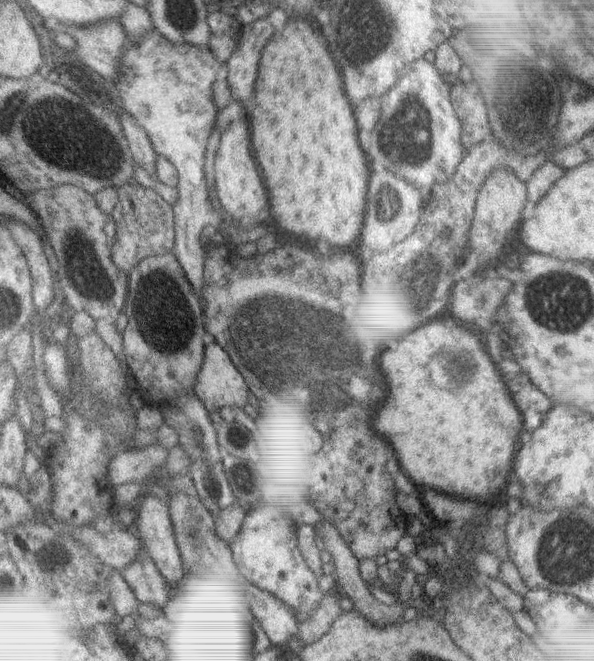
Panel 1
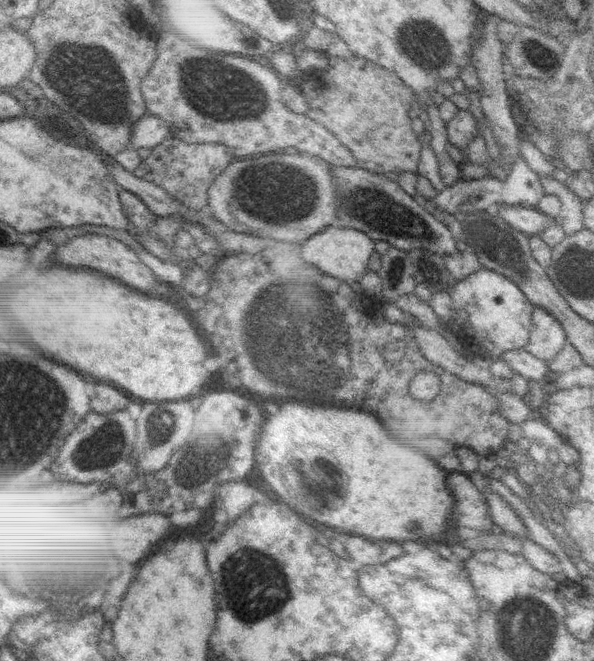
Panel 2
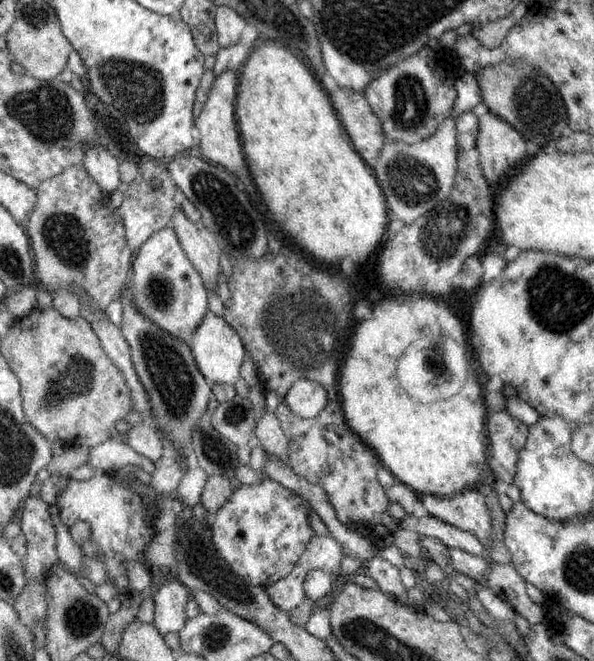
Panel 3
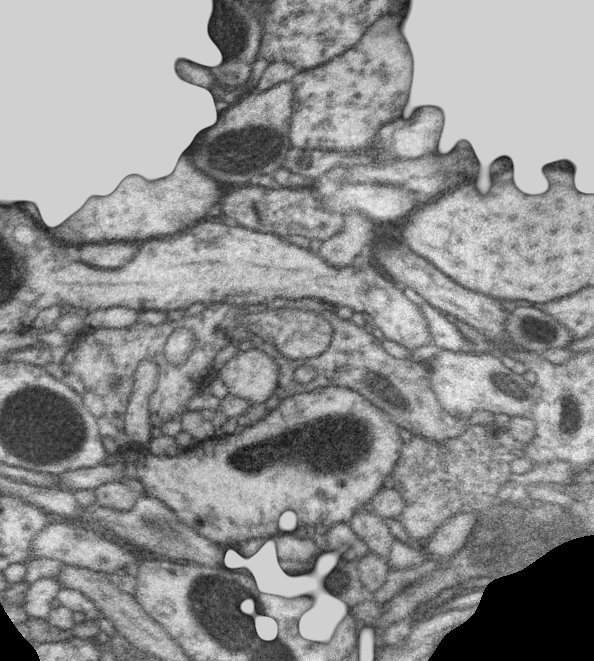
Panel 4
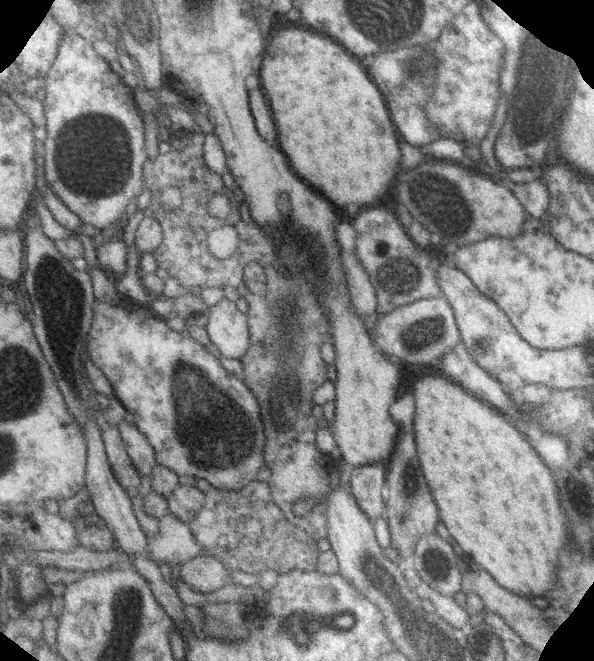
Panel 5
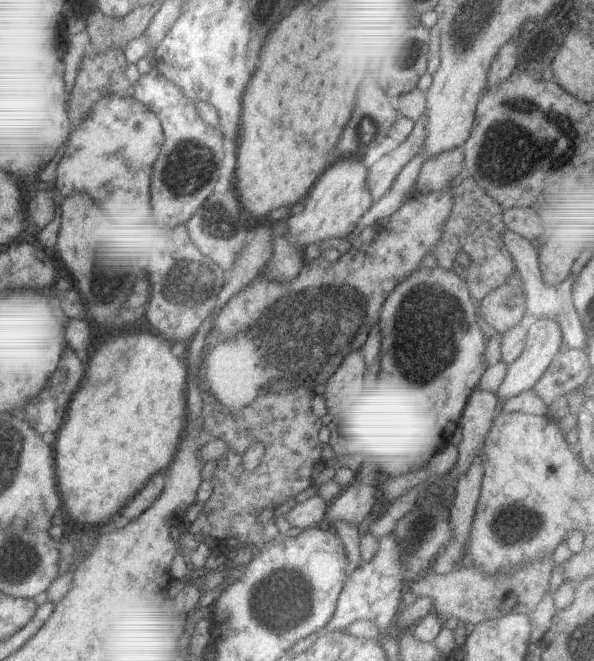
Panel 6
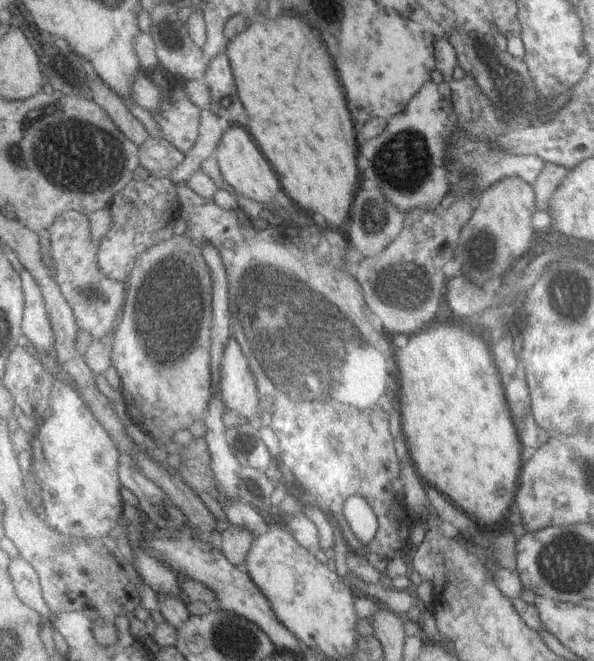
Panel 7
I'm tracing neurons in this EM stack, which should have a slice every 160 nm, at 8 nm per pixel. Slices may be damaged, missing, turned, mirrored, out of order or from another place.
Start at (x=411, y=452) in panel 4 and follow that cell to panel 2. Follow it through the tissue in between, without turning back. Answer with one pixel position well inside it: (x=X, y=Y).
(x=186, y=169)

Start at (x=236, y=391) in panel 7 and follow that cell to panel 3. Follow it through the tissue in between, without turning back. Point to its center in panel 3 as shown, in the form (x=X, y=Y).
(x=217, y=352)

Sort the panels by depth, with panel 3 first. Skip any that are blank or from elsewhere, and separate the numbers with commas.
3, 2, 1, 7, 6, 5, 4

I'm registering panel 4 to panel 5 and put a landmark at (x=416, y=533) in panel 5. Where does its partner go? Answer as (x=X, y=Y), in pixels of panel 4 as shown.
(x=526, y=331)

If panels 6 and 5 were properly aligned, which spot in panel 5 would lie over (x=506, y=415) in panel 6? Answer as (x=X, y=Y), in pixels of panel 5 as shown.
(x=103, y=446)

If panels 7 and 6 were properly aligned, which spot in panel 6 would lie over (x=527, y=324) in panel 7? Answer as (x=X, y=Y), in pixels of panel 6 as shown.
(x=67, y=325)

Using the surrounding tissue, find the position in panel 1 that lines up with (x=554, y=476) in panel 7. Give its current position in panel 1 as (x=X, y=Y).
(x=565, y=448)

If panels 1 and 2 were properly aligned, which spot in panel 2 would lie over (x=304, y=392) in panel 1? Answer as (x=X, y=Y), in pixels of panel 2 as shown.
(x=341, y=352)

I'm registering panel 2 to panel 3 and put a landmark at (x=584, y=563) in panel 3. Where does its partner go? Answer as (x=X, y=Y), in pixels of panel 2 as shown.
(x=523, y=621)

